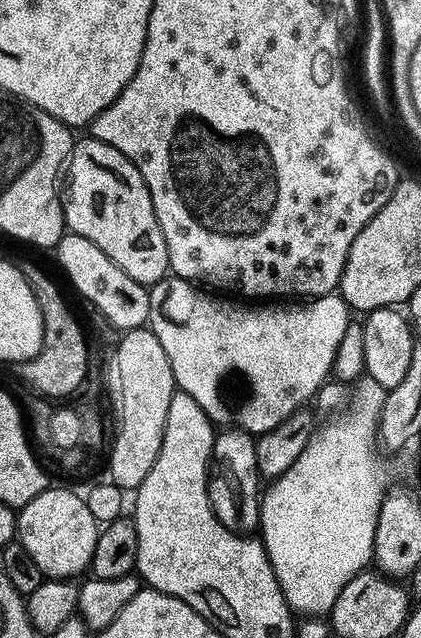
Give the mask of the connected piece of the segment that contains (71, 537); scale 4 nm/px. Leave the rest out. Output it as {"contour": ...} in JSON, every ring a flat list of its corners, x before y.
{"contour":[[50,487,45,489,31,503,20,506,17,513,17,535,16,540,20,541,23,547,27,547,27,555,35,559,35,567,46,578,77,579,82,576,81,572,88,570,93,563,93,552,99,532,99,522,91,511,87,511,87,503,84,496,79,492,72,493,69,489,56,489]]}

